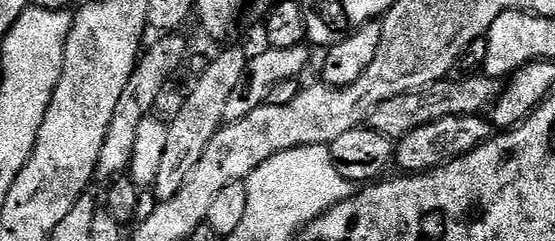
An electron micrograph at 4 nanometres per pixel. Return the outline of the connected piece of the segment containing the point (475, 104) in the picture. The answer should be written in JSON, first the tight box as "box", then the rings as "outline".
{"box":[367,73,501,141],"outline":[[[483,73],[439,79],[437,83],[423,87],[421,91],[402,93],[398,97],[382,101],[382,105],[372,110],[367,126],[382,133],[387,139],[399,141],[402,137],[406,137],[406,133],[414,133],[414,129],[419,129],[421,125],[430,125],[430,121],[442,121],[442,117],[478,115],[487,112],[499,97],[501,90],[501,80],[491,79]]]}

